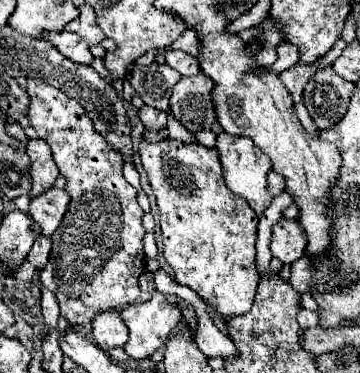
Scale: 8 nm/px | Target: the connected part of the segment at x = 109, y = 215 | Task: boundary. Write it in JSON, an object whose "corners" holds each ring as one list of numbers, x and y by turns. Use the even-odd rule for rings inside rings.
{"corners":[[39,78,28,79,26,92,30,96,30,106,26,118,40,138,44,138,54,154,54,162,60,174,66,178,66,190,70,194,68,210,62,218,62,224,52,234,52,254,48,264,40,270,40,282,52,290,60,302,60,314,68,318,74,326,88,324,94,316,106,310,122,310,124,306,136,302,140,296,138,278,144,274,144,226,142,226,142,208,136,202,136,190,122,176,122,156,106,142,100,140,92,120,86,116,84,108,61,90,42,82]]}

